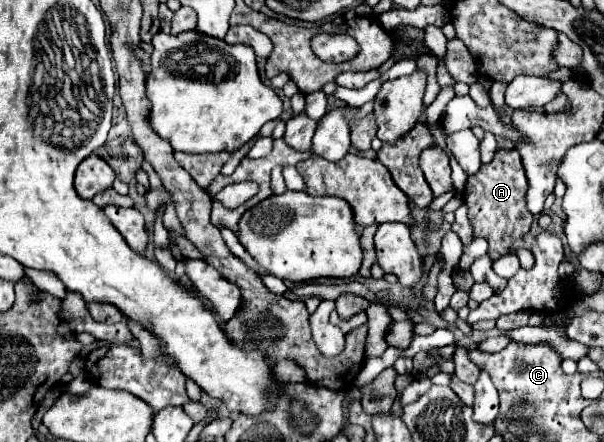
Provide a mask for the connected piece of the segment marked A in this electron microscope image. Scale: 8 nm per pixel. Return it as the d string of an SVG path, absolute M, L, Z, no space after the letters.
M515 148L497 150L493 162L481 166L479 172L469 176L467 180L463 200L469 208L469 220L473 224L475 236L483 236L489 242L489 256L493 260L511 252L513 244L519 242L533 224L533 214L529 214L525 206L525 194L527 194L527 176L521 164L521 156Z

